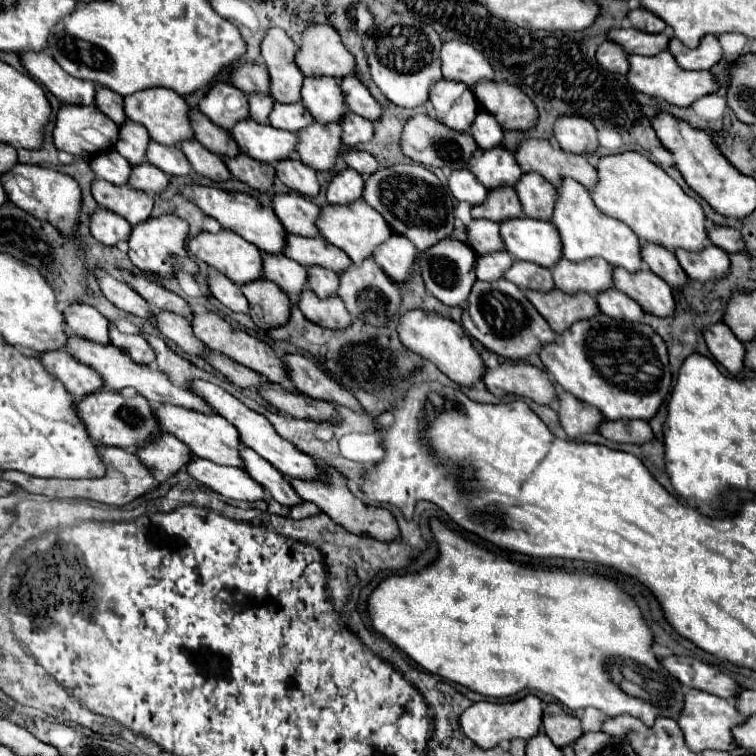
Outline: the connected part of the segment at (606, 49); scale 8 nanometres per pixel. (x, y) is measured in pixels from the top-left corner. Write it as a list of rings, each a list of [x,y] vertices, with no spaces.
[[[603,42],[599,48],[597,48],[597,54],[595,54],[597,62],[601,68],[609,70],[609,72],[617,72],[617,74],[627,74],[627,54],[617,46],[617,44],[611,44],[611,42]]]

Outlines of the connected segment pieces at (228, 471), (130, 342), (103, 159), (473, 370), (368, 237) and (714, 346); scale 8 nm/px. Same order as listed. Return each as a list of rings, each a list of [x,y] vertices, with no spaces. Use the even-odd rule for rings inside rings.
[[[193,458],[185,466],[185,470],[195,480],[199,480],[207,488],[219,492],[225,498],[231,498],[231,500],[249,500],[249,502],[255,502],[255,500],[265,498],[263,486],[259,486],[241,468],[219,466],[219,464],[213,464],[209,460],[203,460],[203,458]]]
[[[109,324],[109,340],[113,346],[131,356],[131,360],[135,360],[137,364],[151,364],[155,360],[153,348],[141,334],[123,334],[117,330],[115,324]]]
[[[107,150],[91,160],[91,170],[107,182],[123,186],[123,184],[127,184],[133,166],[119,152]]]
[[[411,310],[411,312],[403,314],[399,320],[399,338],[411,352],[433,362],[445,376],[449,376],[459,386],[473,388],[477,382],[483,380],[485,364],[483,364],[481,356],[477,354],[477,350],[473,348],[469,336],[461,328],[461,324],[457,324],[445,316],[439,316],[437,312]]]
[[[359,200],[359,204],[351,204],[351,206],[325,206],[321,210],[321,216],[317,220],[317,226],[321,230],[321,236],[331,242],[333,246],[341,248],[355,264],[361,264],[363,260],[373,256],[373,250],[383,244],[385,240],[391,238],[393,230],[389,228],[389,224],[383,220],[383,216],[379,216],[379,212],[375,212],[367,202]]]
[[[727,324],[707,328],[705,340],[713,358],[733,376],[739,376],[745,368],[745,344],[731,332]]]

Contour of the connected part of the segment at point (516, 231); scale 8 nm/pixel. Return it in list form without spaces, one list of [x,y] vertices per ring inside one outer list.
[[[527,216],[505,220],[501,226],[501,236],[507,252],[519,260],[553,268],[563,258],[559,232],[551,222],[533,220]]]

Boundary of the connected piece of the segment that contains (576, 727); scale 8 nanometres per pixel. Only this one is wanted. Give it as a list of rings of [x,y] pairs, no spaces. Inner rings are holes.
[[[547,704],[543,710],[543,730],[555,746],[567,746],[577,740],[583,730],[579,718],[567,714],[559,704]]]

